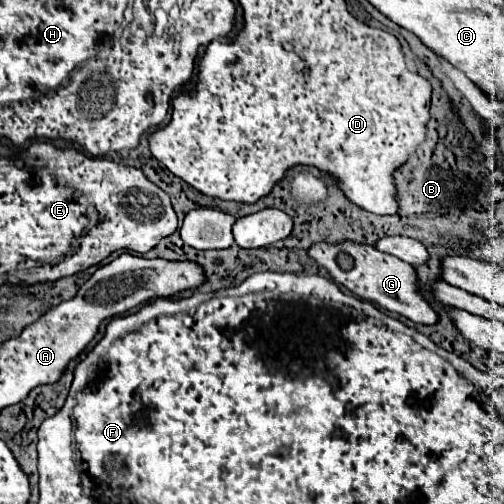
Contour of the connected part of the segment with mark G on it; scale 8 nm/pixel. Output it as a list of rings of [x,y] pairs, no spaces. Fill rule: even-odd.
[[[341,242],[341,244],[315,244],[311,250],[309,250],[309,256],[319,264],[323,266],[331,278],[339,284],[343,284],[345,288],[349,288],[353,294],[357,294],[359,298],[365,298],[365,300],[371,300],[371,302],[377,302],[379,306],[383,306],[385,310],[389,312],[397,312],[401,314],[403,318],[415,322],[415,324],[425,324],[425,326],[433,326],[437,324],[437,312],[429,306],[429,302],[421,296],[419,292],[419,282],[417,282],[417,272],[411,264],[399,260],[399,258],[393,258],[389,254],[383,254],[379,252],[377,248],[373,246],[365,246],[365,244],[353,244],[353,242]],[[339,254],[347,254],[351,256],[353,260],[353,266],[351,270],[343,270],[337,262]]]

